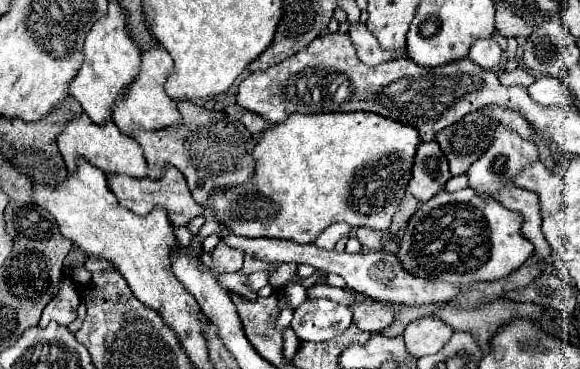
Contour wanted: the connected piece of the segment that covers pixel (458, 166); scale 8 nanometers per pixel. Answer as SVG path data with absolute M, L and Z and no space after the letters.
M472 111L436 135L452 175L466 173L468 167L492 145L496 127L498 121L482 111Z

